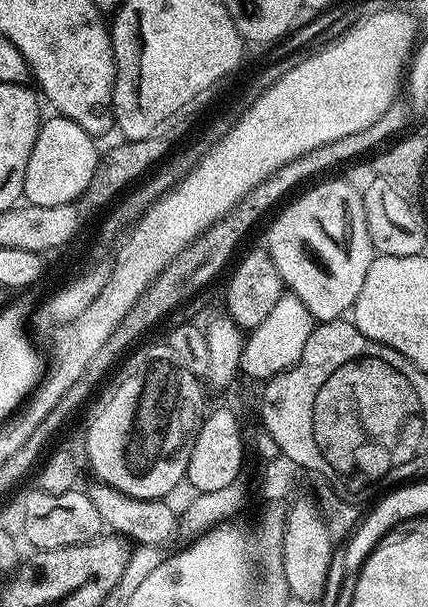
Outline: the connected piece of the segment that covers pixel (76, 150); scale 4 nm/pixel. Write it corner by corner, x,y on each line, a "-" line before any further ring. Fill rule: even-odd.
61,116
47,117
36,136
36,144
32,144
32,156
28,156
28,168
24,172
25,201
31,206
55,206
56,204
74,204
83,197
92,180
93,173
100,157
100,150
94,147
95,139
80,124
72,124
72,120

